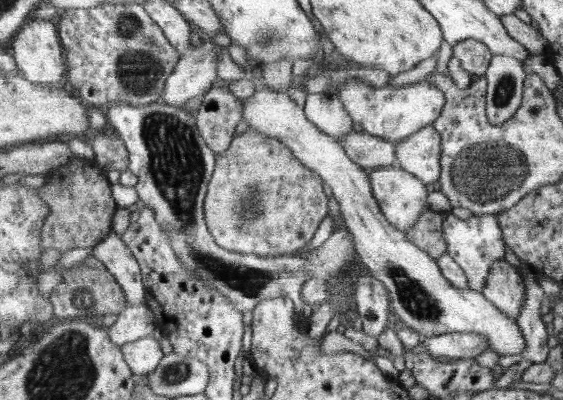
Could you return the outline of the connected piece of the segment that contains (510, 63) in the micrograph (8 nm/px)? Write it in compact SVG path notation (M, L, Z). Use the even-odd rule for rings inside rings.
M494 55L486 73L488 94L486 110L492 124L504 124L521 107L528 75L515 57Z

